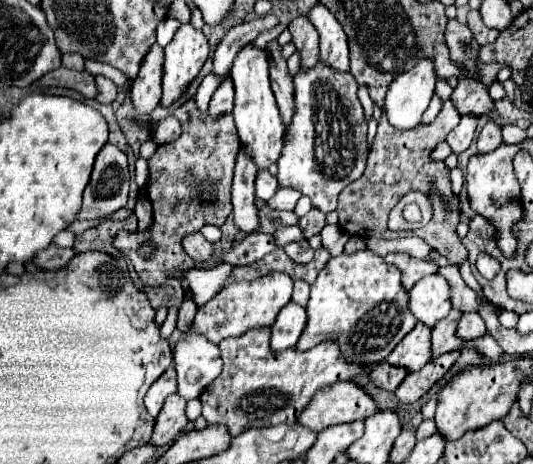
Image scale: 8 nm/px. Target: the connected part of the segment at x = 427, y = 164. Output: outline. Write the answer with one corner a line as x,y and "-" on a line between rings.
452,99
444,101
442,111
436,115
434,123
418,127
410,131
396,131
386,123
386,111
382,107
382,117
378,121
378,133
374,137
374,143
370,147
368,155
368,167
364,175
350,185
344,187
344,191
338,197
338,225
348,233
362,239
378,237
378,239
398,239
404,237
404,233
390,233
388,231
388,216
391,210
399,202
402,195
408,191
422,191
428,193
428,199
432,203
432,219
422,229
416,229
412,235
422,237
428,245
432,245
440,255
446,255
452,265
460,265
462,259
468,257
466,247
462,245
456,225
460,223
460,197
452,193
450,185
450,169
444,165
444,161
434,161
430,153
436,149
438,143
446,139
446,135
460,123
458,109
454,109

